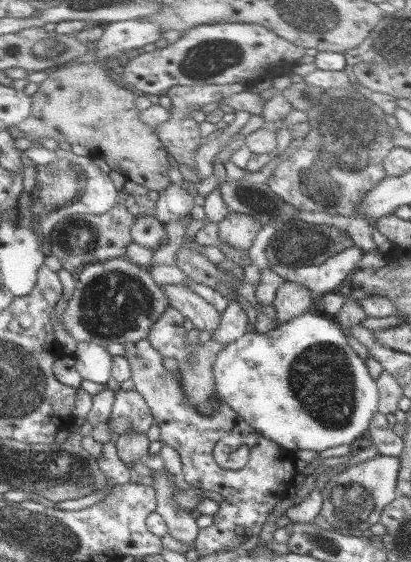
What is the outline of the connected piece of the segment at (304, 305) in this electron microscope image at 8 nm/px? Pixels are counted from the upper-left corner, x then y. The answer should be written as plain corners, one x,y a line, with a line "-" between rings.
284,281
276,289
272,300
272,306
276,311
277,326
311,310
312,298
308,287
300,283

